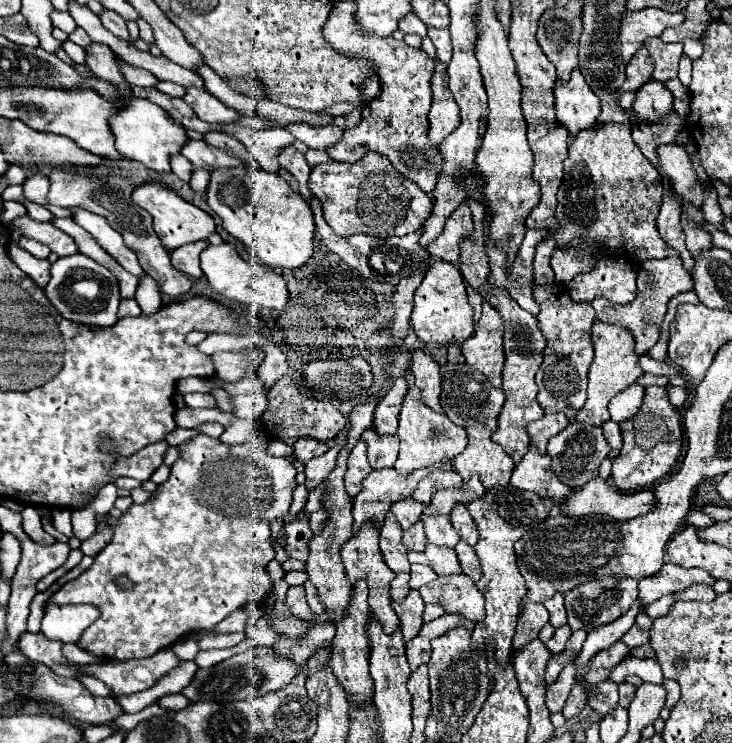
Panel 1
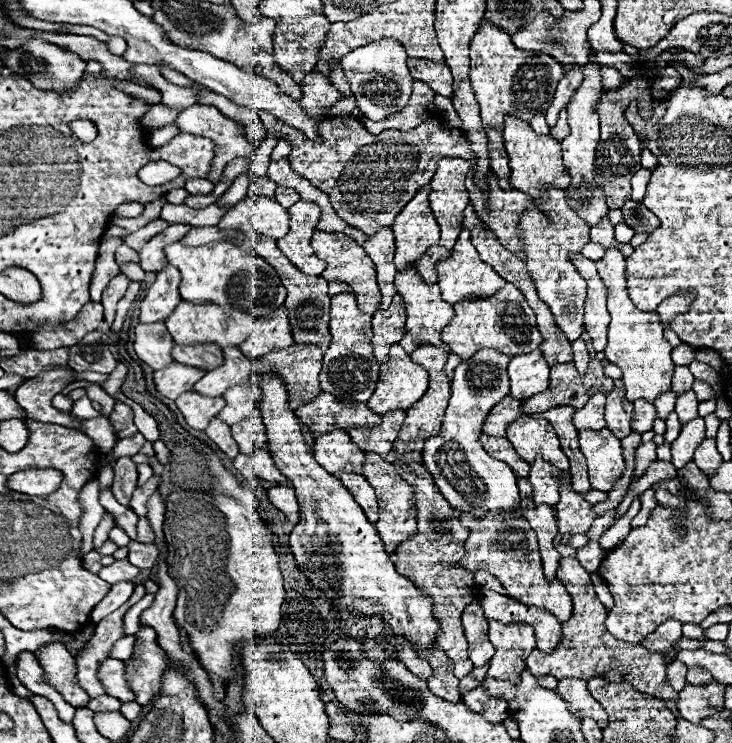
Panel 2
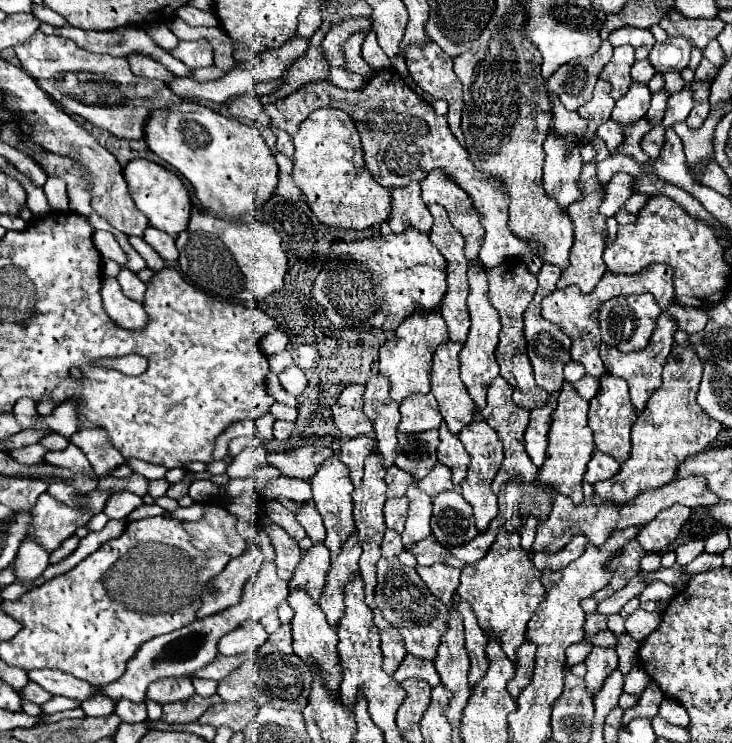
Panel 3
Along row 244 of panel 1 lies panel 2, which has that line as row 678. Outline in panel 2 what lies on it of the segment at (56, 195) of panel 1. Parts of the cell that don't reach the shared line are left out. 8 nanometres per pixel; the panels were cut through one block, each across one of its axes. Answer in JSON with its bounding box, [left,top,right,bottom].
[126,625,166,706]

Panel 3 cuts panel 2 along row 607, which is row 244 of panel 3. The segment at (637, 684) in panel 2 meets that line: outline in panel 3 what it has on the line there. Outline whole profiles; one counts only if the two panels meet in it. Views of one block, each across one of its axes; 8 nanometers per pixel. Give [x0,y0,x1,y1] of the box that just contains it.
[556,162,606,292]

